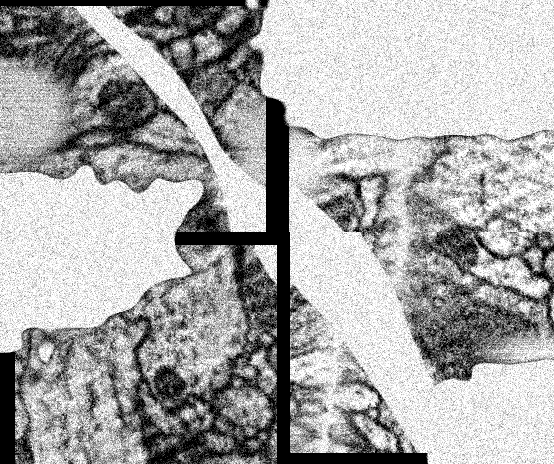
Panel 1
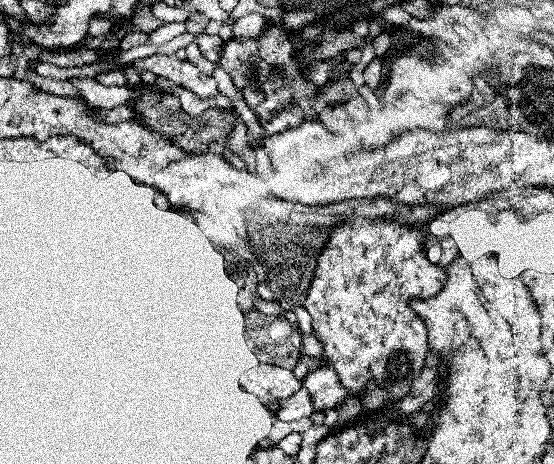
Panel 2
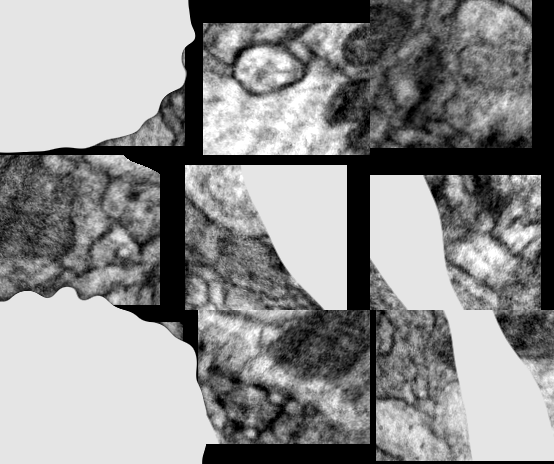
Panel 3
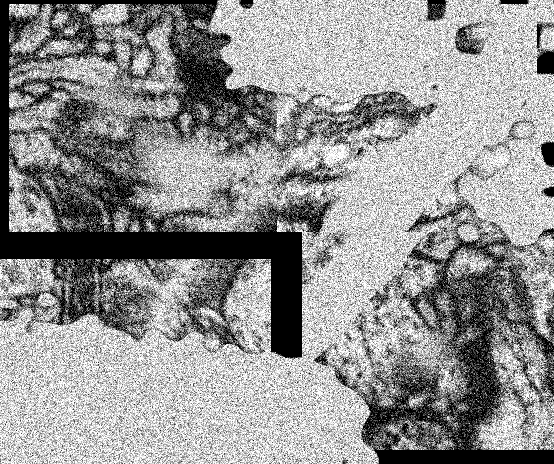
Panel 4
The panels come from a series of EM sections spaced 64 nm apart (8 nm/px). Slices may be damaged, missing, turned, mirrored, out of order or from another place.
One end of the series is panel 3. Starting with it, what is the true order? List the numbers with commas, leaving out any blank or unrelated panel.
3, 1, 2, 4

